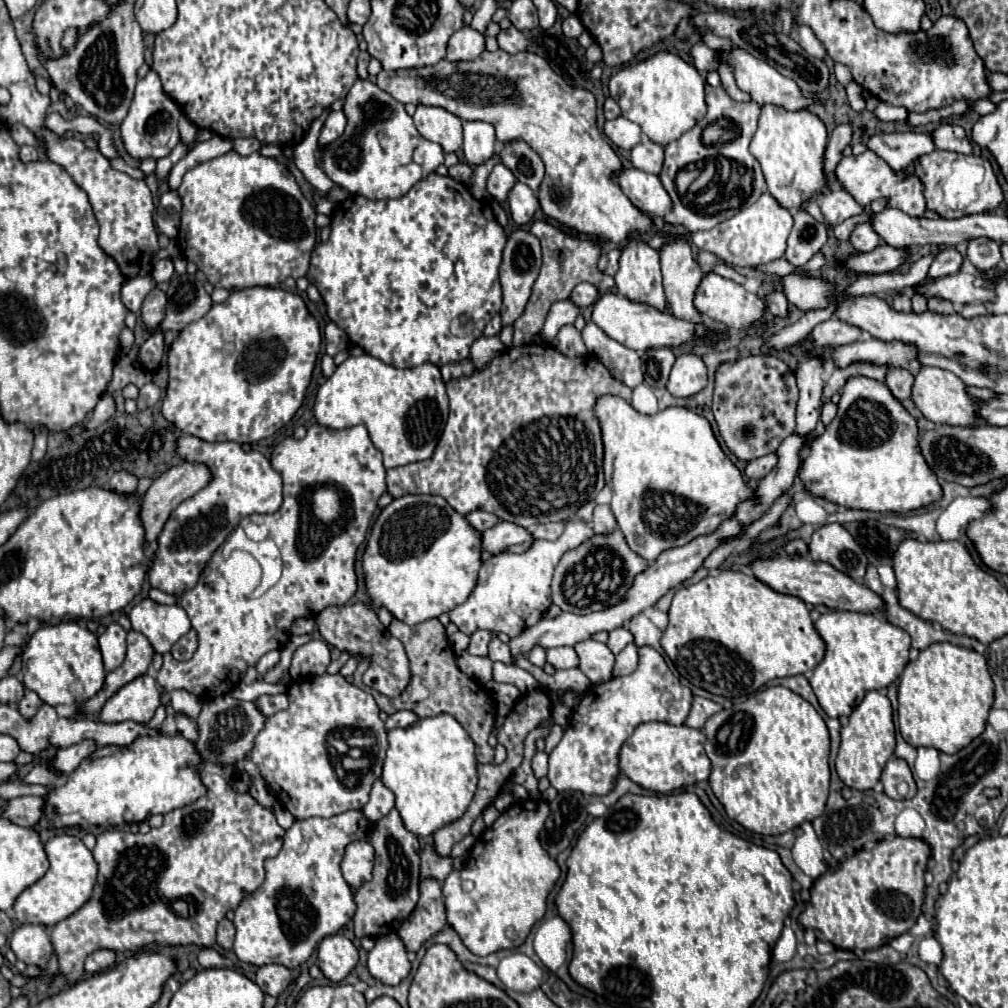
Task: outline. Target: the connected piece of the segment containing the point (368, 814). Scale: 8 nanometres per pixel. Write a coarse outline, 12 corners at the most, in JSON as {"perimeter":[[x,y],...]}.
{"perimeter":[[375,782],[363,816],[373,824],[393,810],[393,792]]}

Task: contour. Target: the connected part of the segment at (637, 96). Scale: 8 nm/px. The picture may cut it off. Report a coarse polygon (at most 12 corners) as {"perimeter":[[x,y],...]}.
{"perimeter":[[669,52],[619,70],[609,92],[661,146],[707,114],[703,76]]}

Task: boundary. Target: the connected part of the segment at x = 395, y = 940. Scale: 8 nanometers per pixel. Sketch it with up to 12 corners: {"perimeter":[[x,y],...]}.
{"perimeter":[[397,934],[377,938],[367,968],[397,986],[411,962]]}

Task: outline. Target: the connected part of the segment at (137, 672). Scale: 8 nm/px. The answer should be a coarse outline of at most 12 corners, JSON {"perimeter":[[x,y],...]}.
{"perimeter":[[139,632],[127,634],[127,656],[105,686],[79,710],[99,714],[125,684],[149,672],[153,646]]}

